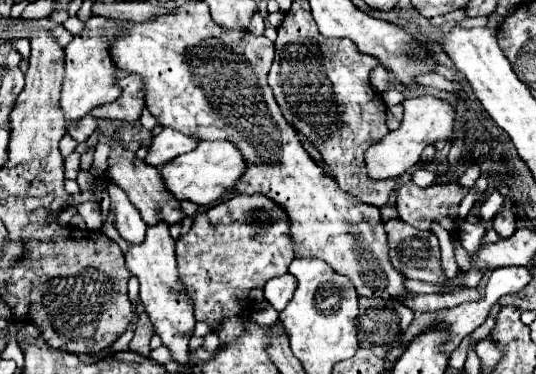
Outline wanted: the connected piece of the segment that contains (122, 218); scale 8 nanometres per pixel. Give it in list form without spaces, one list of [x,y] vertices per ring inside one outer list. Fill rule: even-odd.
[[[108,171],[102,175],[106,183],[106,193],[112,201],[112,215],[114,215],[114,227],[128,243],[142,243],[144,239],[144,227],[146,223],[140,217],[140,211],[130,203],[124,189],[120,189],[108,175]]]

